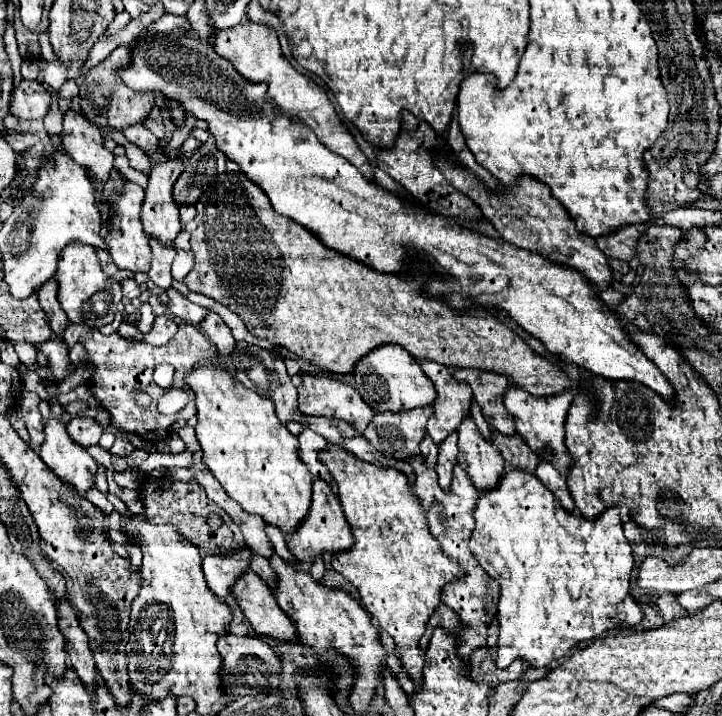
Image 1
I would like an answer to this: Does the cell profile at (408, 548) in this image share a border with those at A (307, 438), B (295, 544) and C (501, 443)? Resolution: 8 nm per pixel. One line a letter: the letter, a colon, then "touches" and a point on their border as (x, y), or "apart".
A: touches (325, 464)
B: touches (346, 520)
C: apart

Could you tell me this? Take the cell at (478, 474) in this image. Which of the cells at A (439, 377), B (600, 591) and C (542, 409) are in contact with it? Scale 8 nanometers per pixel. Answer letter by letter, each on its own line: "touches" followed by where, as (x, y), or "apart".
A: touches (461, 422)
B: touches (497, 484)
C: apart

